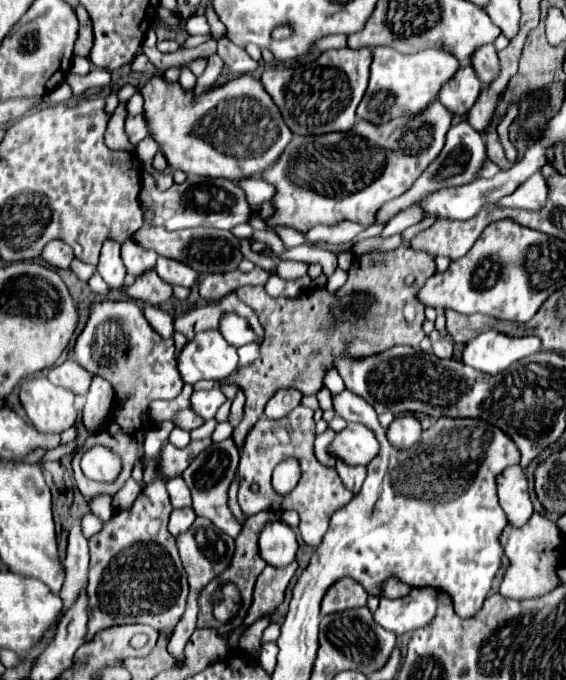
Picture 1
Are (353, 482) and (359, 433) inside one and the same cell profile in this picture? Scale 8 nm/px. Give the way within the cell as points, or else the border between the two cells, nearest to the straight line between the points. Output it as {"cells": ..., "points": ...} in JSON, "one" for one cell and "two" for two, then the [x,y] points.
{"cells":"two","points":[[338,460],[342,459],[342,461],[345,461],[348,465],[351,466],[367,467]]}

